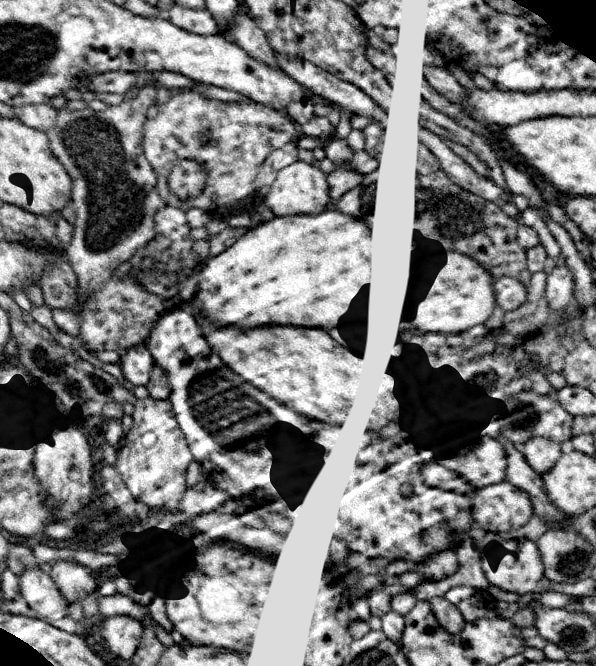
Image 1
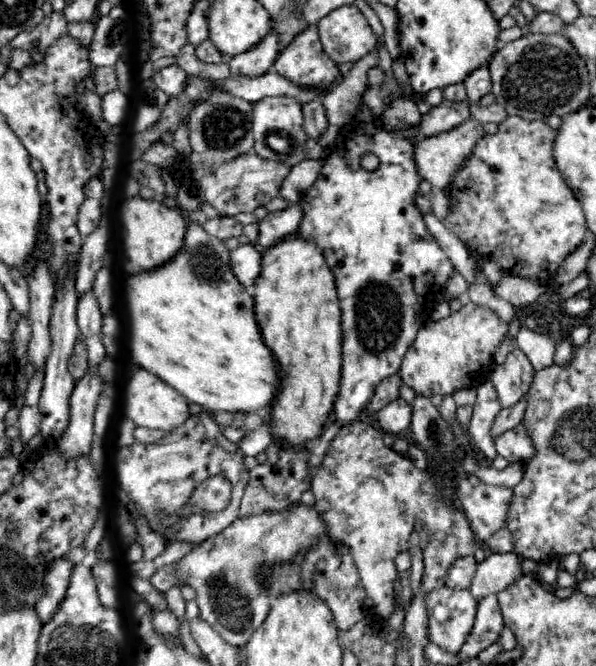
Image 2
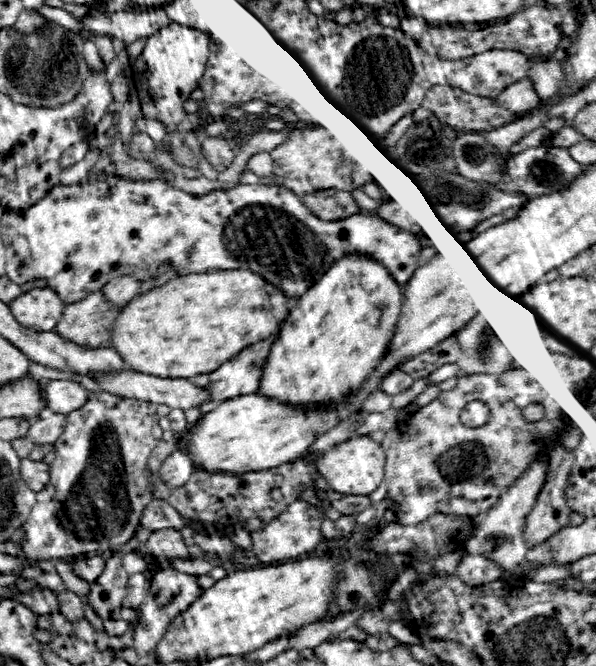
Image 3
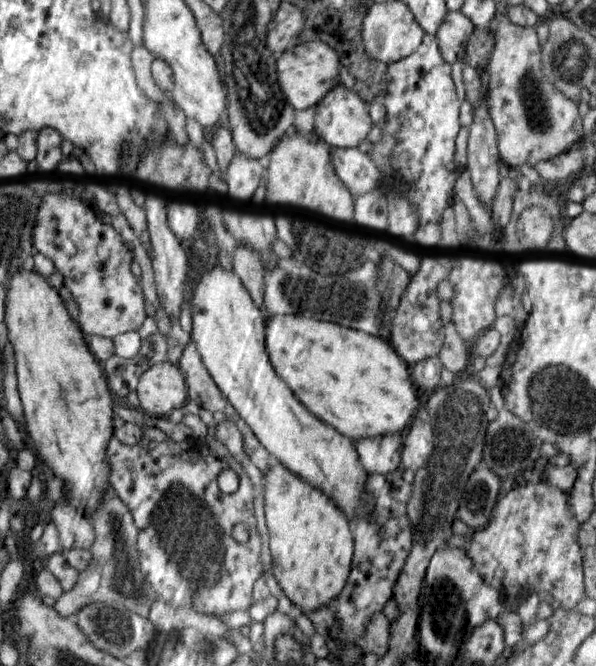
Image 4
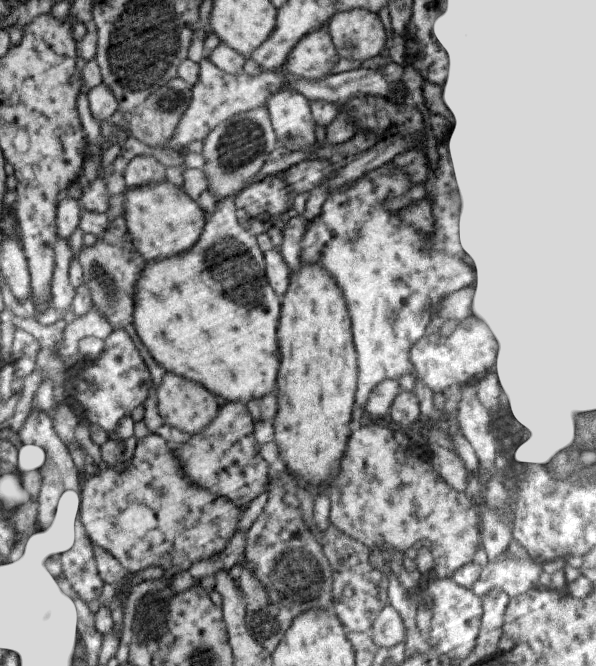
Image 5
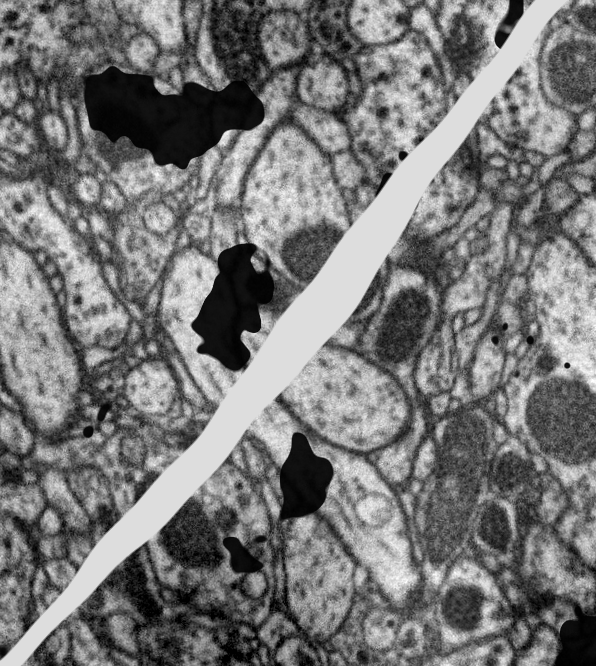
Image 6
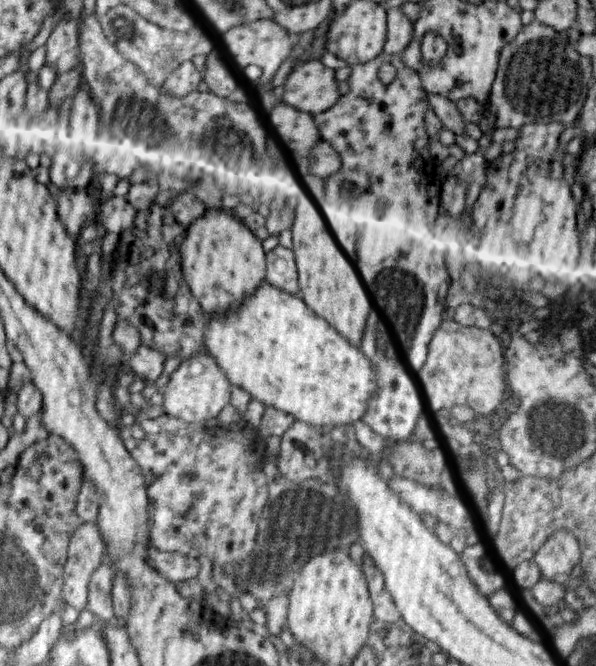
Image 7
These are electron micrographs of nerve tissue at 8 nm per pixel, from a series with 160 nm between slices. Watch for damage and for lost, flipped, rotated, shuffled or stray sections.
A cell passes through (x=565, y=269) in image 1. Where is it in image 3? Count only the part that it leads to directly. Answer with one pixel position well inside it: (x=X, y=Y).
(x=108, y=593)

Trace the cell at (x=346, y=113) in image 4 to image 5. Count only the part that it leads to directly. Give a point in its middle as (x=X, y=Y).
(x=314, y=55)

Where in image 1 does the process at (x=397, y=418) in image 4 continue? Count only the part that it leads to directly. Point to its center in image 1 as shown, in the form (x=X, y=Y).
(x=317, y=269)

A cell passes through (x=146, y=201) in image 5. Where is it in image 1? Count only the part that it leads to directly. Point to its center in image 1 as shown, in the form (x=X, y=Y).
(x=450, y=293)

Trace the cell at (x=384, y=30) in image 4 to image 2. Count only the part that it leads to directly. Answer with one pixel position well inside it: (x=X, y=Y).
(x=348, y=28)

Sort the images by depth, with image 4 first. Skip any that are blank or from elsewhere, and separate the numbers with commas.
4, 6, 3, 7, 1, 2, 5

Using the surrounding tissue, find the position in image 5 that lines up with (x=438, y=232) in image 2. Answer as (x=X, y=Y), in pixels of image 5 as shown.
(x=447, y=232)

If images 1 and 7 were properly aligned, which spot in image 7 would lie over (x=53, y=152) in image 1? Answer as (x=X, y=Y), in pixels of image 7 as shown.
(x=299, y=606)

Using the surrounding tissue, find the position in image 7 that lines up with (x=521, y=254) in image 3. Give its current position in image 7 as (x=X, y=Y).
(x=398, y=543)

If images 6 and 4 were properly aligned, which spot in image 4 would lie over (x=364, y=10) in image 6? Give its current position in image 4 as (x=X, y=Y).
(x=375, y=28)

